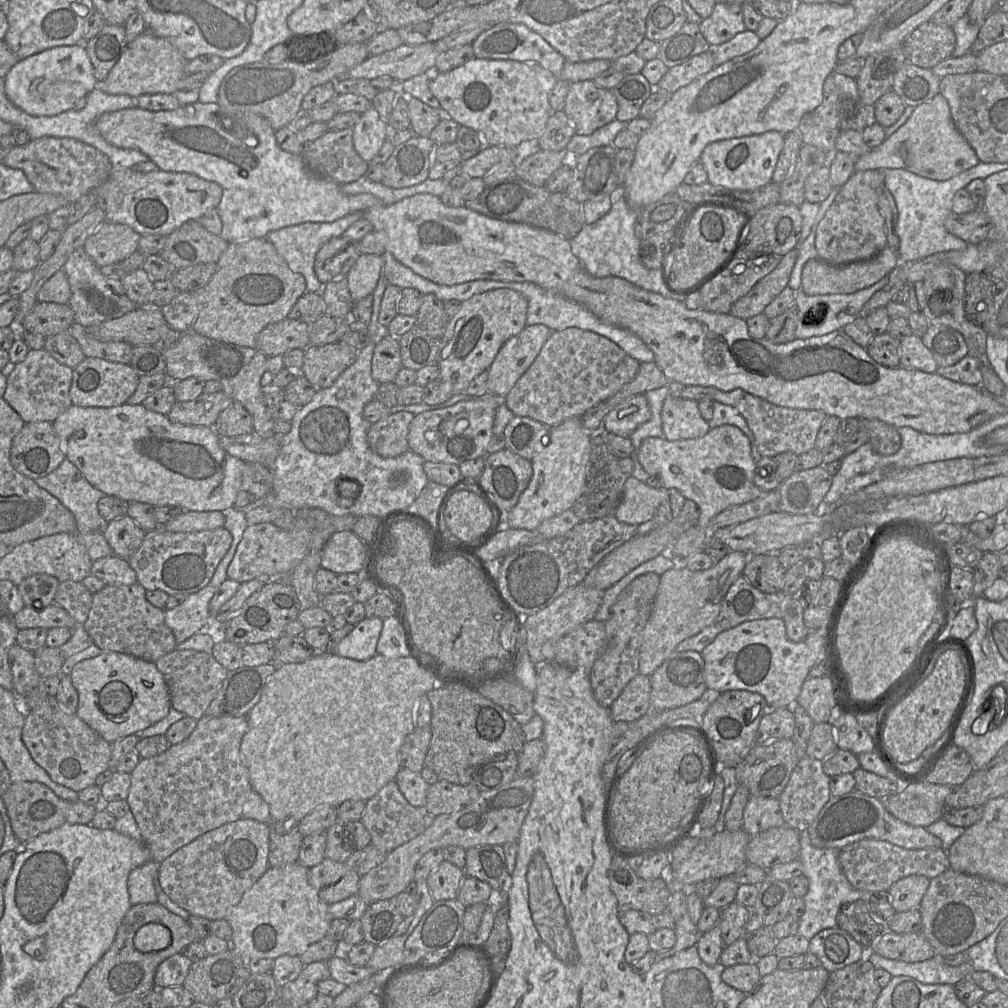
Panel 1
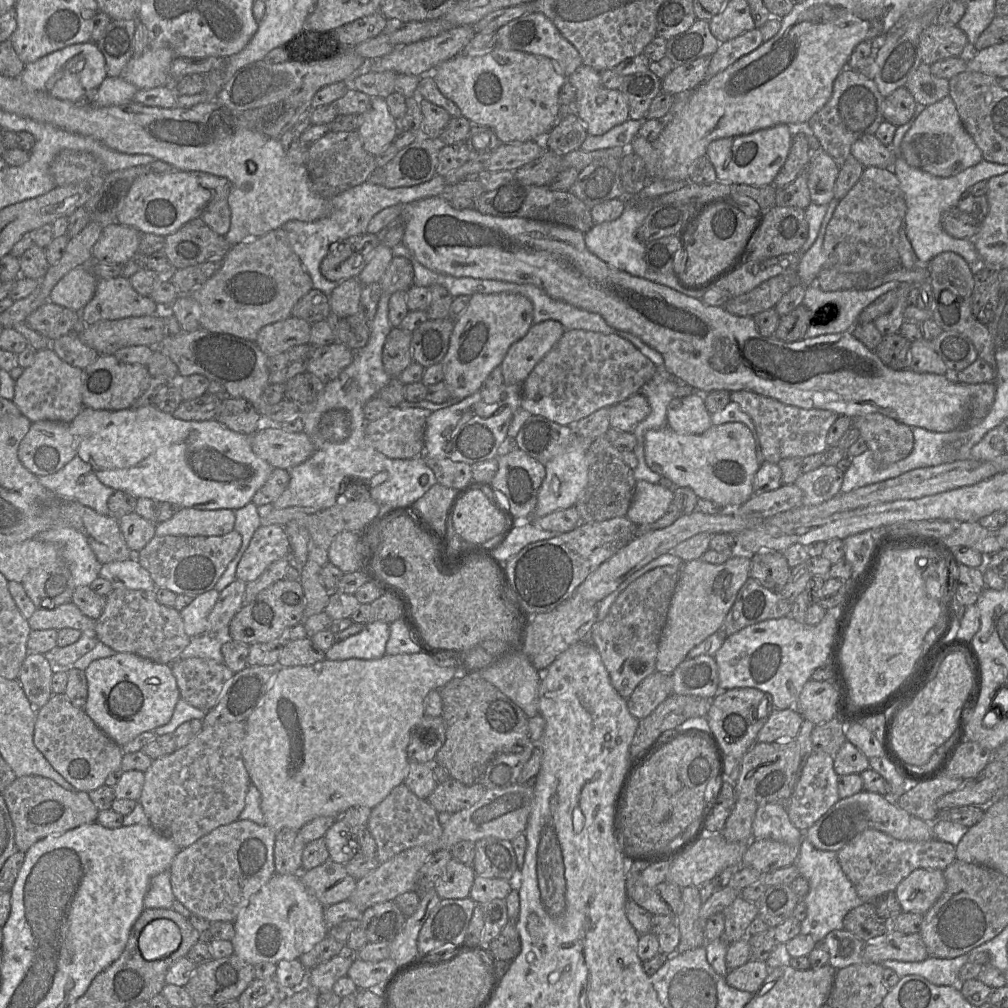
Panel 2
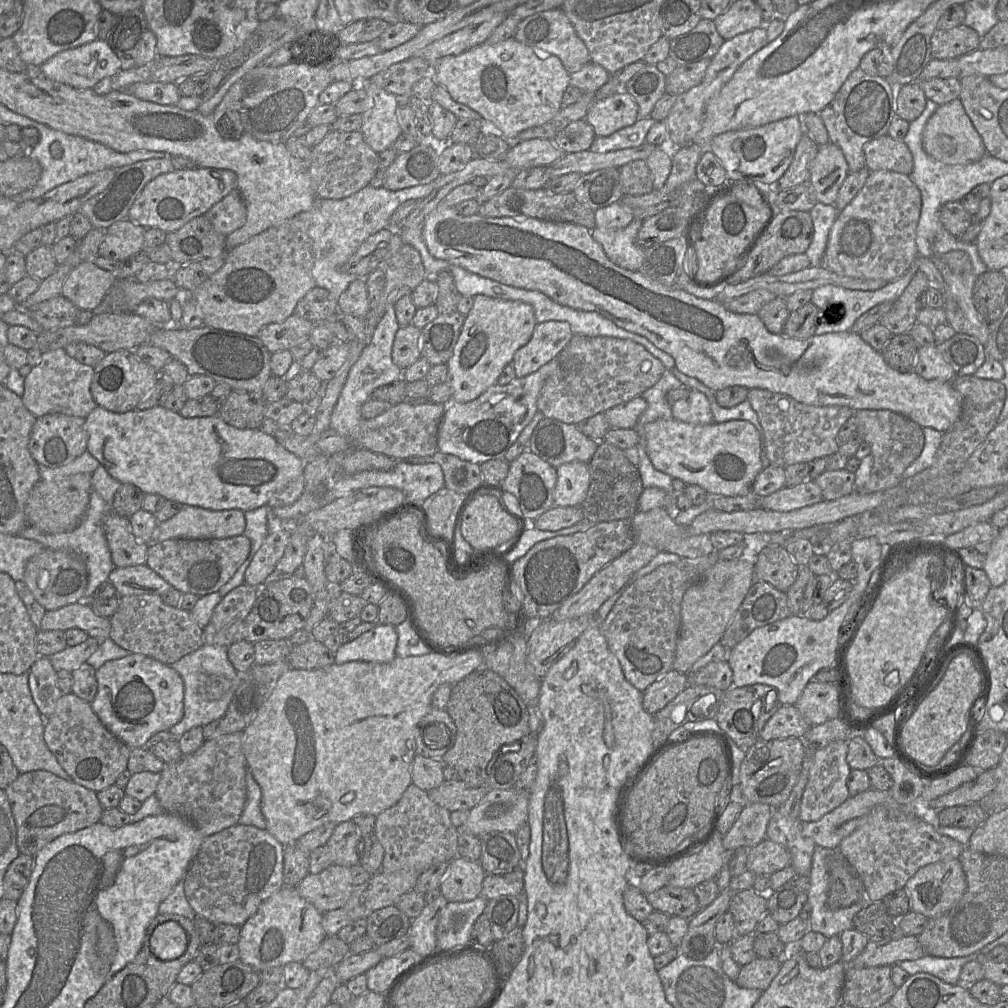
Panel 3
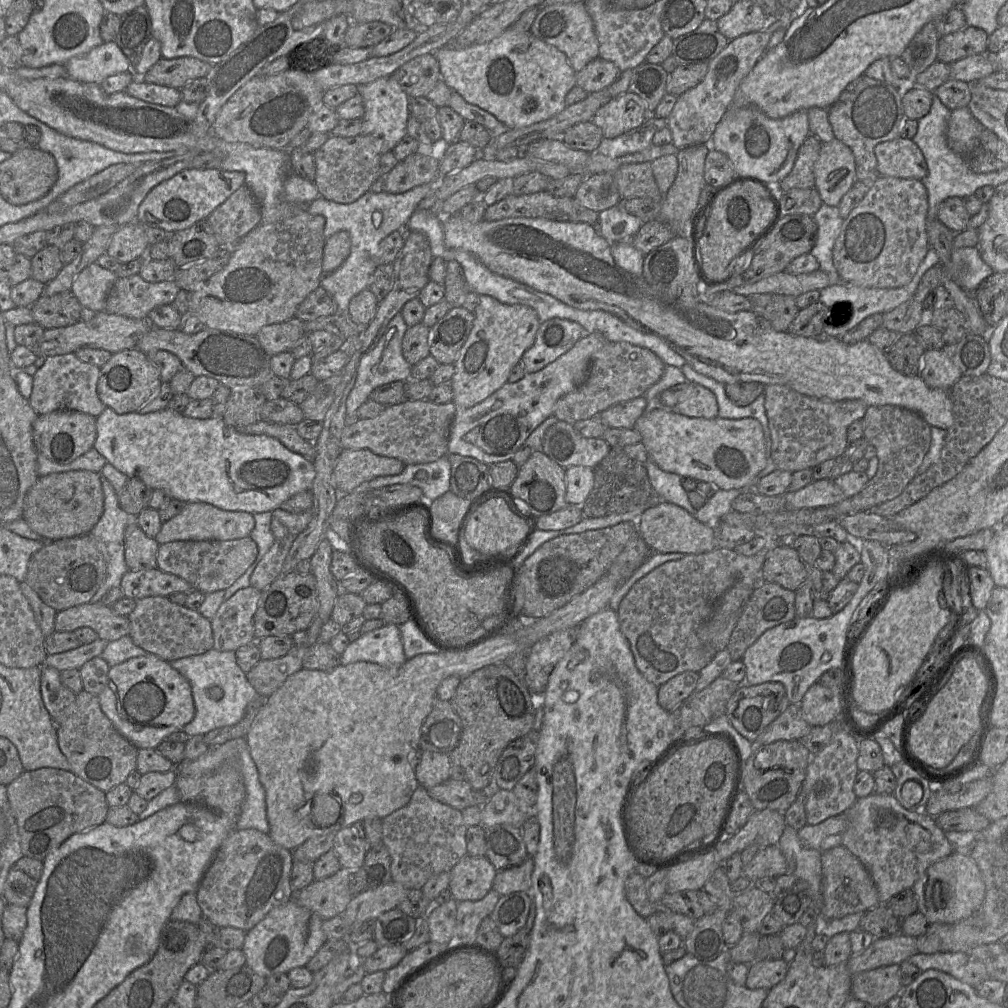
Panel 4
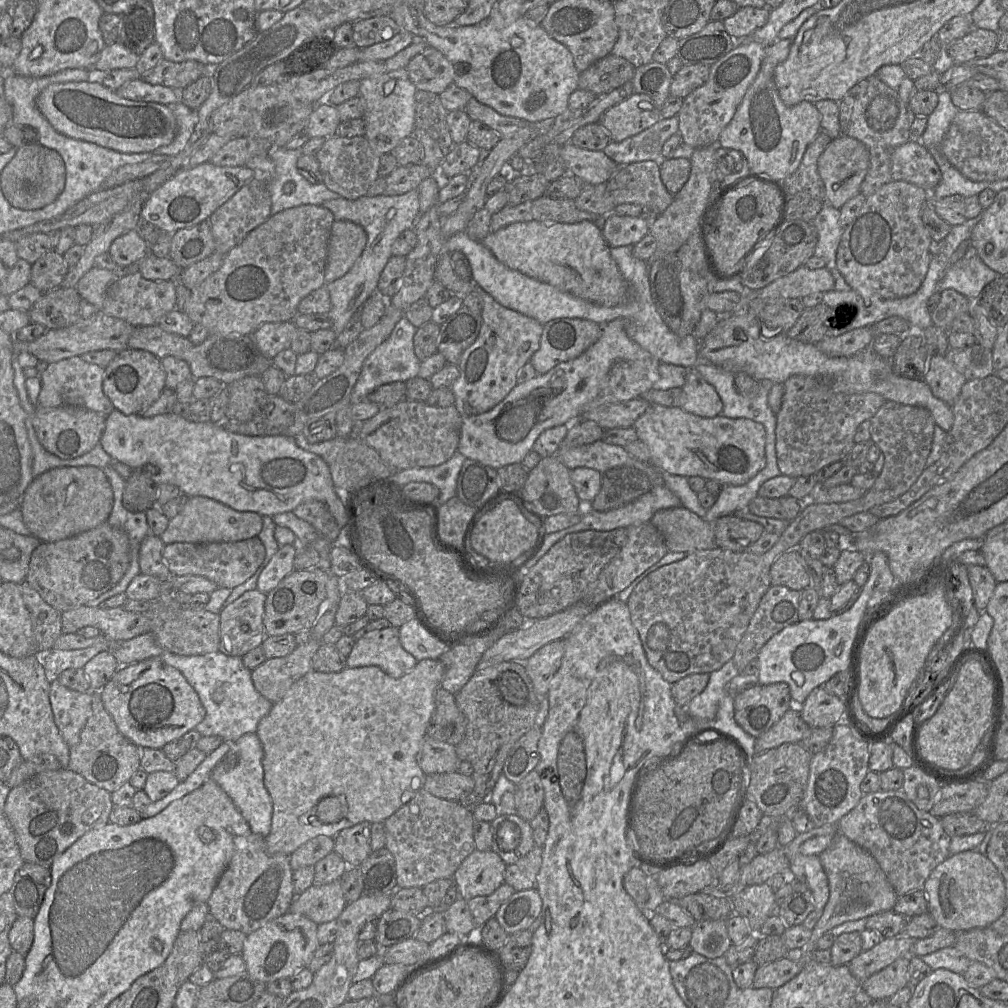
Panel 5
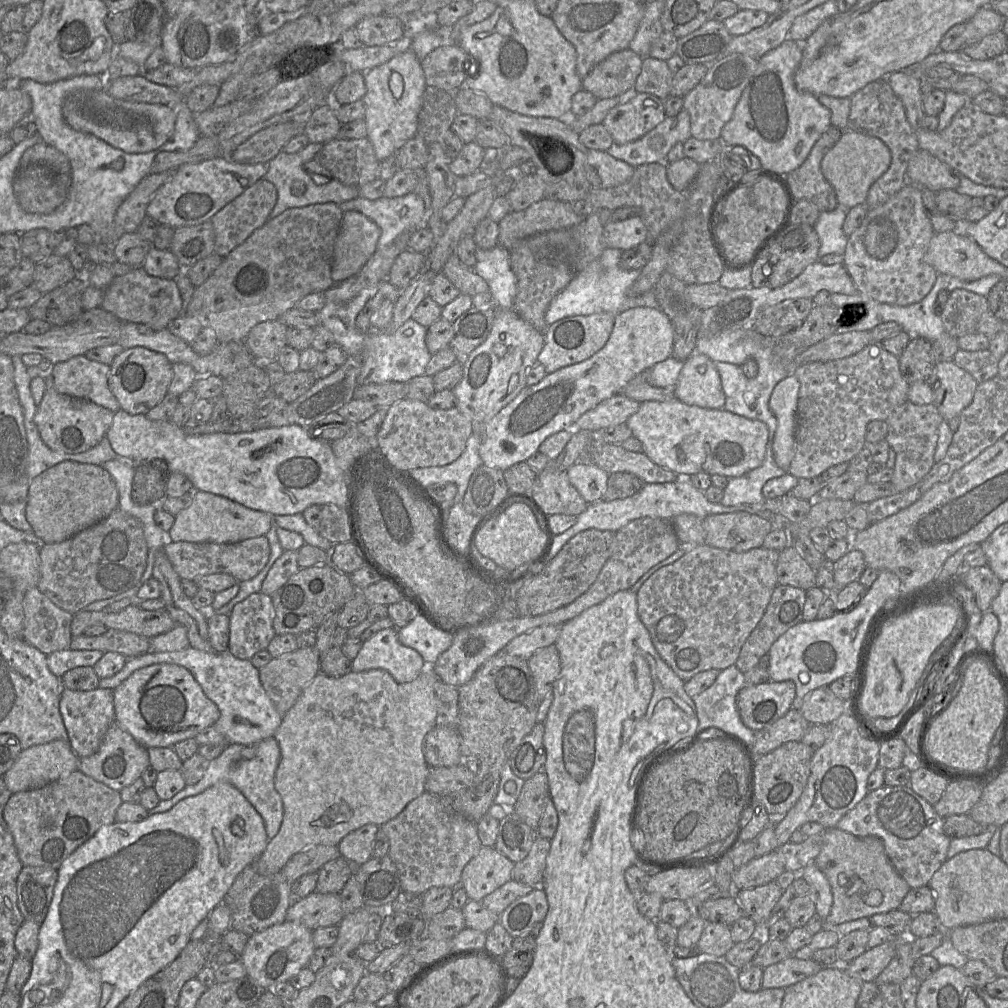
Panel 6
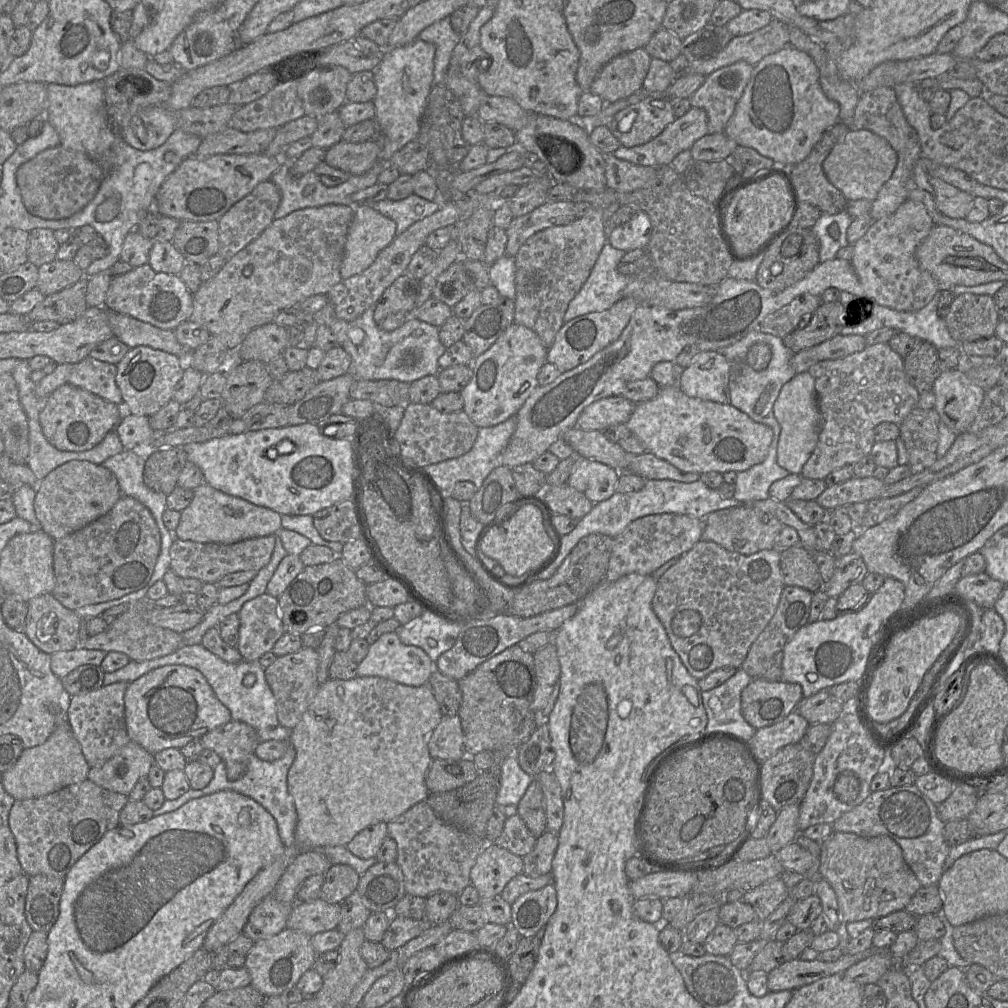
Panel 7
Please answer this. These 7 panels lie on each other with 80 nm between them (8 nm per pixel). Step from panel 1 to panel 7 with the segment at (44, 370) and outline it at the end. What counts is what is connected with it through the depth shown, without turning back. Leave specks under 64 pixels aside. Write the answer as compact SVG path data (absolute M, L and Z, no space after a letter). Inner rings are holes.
M91 357L73 364L68 384L90 391L120 405L122 393L116 383L117 366Z

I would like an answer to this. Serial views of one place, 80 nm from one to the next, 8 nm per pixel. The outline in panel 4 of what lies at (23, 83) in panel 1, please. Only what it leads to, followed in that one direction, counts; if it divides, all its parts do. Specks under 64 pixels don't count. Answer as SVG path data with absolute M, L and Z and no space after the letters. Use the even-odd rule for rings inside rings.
M115 41L103 42L65 64L67 77L84 83L99 84L107 77L128 71L130 62Z

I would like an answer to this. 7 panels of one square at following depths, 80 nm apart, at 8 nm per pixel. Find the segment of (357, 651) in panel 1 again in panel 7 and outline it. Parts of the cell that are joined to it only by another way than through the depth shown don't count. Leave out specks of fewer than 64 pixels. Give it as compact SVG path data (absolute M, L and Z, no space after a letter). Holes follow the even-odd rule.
M395 632L381 635L377 641L369 646L366 657L358 664L357 675L378 676L408 686L422 686L428 684L434 671L435 664L419 647L405 645Z

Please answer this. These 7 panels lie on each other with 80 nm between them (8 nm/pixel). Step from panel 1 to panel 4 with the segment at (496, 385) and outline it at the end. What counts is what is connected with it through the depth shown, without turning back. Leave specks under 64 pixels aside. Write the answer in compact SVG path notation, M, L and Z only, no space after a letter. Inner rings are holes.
M553 318L540 324L534 344L520 363L527 373L535 373L569 351L586 334L584 328L567 319Z

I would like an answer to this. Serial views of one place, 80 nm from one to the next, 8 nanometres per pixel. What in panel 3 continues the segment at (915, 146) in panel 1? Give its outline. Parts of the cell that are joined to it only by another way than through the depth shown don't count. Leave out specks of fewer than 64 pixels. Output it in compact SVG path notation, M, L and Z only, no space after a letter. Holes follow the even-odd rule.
M959 99L938 106L923 130L922 145L928 156L947 165L974 163L986 155L983 140Z

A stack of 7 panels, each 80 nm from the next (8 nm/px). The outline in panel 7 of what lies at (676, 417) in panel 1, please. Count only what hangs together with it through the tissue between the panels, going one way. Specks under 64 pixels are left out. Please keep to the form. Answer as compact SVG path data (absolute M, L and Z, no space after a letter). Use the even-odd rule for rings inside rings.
M703 351L683 369L677 386L689 397L726 404L730 370L731 363L722 354Z

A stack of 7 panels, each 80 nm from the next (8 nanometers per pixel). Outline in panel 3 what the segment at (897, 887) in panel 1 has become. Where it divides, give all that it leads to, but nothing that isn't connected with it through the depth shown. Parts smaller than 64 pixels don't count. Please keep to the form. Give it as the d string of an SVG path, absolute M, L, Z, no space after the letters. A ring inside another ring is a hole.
M959 859L943 860L919 869L903 889L909 897L911 911L930 919L948 912L959 903L966 892L967 881Z

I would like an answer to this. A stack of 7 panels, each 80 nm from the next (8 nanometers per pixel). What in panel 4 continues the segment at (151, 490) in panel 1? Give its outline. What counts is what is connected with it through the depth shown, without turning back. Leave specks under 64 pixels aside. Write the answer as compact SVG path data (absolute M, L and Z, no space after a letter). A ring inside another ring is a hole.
M106 407L102 413L97 416L96 425L97 437L93 447L106 458L108 463L112 464L117 470L128 477L137 477L141 479L151 489L161 489L172 499L178 499L187 503L204 502L227 511L246 511L249 513L272 512L276 508L279 508L281 503L291 496L301 491L311 490L315 478L315 468L312 461L304 458L300 454L288 450L276 438L267 435L241 433L234 427L226 424L221 417L210 417L205 419L191 418L168 408L146 414L139 414L137 411L118 414L112 408Z

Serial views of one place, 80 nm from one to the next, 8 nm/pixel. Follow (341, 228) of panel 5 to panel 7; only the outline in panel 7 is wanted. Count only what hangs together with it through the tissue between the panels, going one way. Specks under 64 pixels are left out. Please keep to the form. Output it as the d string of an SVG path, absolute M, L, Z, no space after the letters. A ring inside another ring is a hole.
M356 204L340 268L342 279L367 269L396 236L396 223L367 204Z

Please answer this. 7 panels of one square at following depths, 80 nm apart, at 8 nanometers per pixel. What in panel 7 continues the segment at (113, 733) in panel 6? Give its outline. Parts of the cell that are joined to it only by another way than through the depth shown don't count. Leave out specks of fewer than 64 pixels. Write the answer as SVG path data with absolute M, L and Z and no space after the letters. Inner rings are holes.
M134 741L100 767L91 767L88 778L97 785L128 796L136 783L147 777L154 756Z

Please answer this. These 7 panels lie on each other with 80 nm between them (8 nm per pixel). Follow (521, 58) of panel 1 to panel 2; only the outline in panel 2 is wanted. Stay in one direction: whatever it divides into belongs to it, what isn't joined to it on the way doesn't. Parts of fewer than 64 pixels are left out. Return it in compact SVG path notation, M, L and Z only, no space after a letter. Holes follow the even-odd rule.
M541 12L527 13L514 19L499 28L496 34L498 46L501 48L545 56L555 60L566 78L583 64L578 50L560 33L553 22Z

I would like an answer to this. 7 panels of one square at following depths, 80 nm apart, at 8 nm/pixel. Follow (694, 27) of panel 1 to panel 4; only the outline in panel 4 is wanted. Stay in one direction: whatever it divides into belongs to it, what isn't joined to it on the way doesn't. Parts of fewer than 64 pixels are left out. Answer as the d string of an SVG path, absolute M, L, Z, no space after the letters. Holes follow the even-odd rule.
M705 18L697 29L673 39L671 56L678 65L709 63L729 42L720 33L717 21Z

